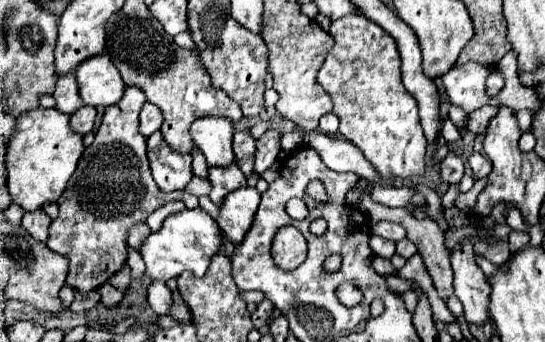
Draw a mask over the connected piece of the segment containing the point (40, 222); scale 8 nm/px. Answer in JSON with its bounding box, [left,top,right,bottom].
[23,209,49,241]

